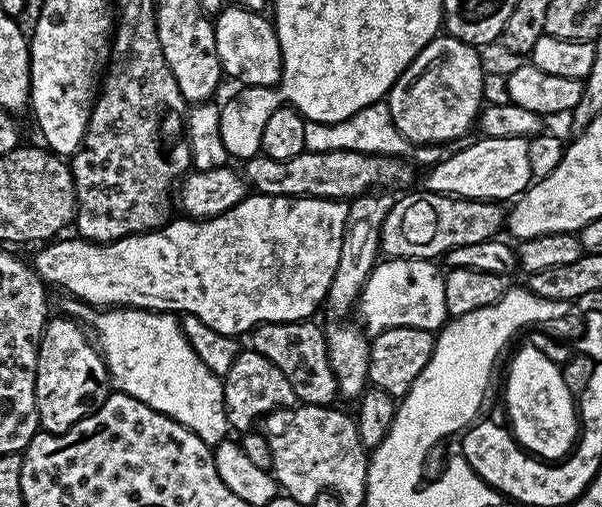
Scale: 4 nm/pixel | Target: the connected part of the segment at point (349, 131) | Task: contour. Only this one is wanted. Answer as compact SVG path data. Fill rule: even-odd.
M377 101L371 106L357 111L351 118L339 123L315 123L306 121L304 126L304 144L308 152L326 152L342 149L344 152L375 153L377 155L412 158L414 163L423 164L425 168L445 159L447 150L444 145L424 145L414 148L409 140L403 138L391 118L390 108L386 101Z

